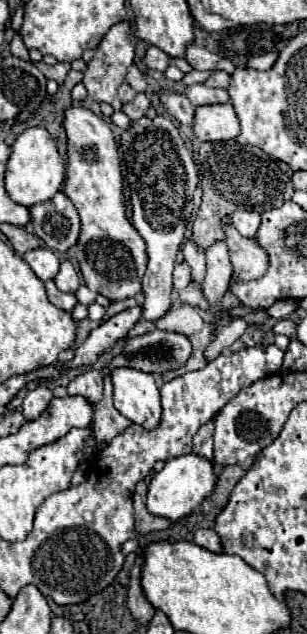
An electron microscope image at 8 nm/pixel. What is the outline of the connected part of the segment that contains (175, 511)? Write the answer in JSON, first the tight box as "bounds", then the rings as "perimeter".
{"bounds":[147,453,217,523],"perimeter":[[[189,453],[185,457],[169,459],[165,463],[165,467],[159,473],[155,473],[151,483],[149,483],[147,511],[155,517],[163,517],[163,519],[169,519],[171,523],[175,523],[175,521],[187,517],[195,507],[201,505],[201,501],[205,497],[211,495],[211,491],[215,487],[215,481],[217,481],[215,465],[201,455]]]}

